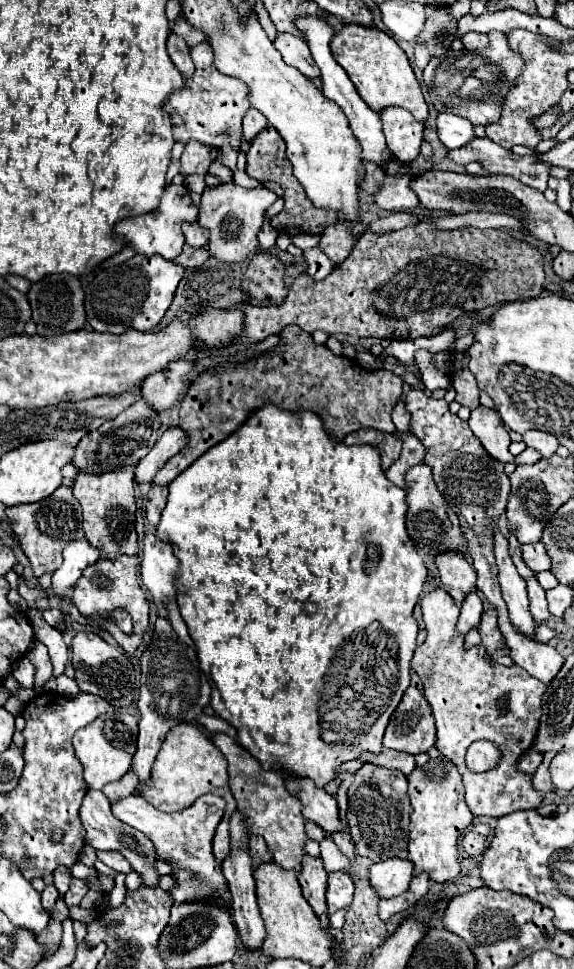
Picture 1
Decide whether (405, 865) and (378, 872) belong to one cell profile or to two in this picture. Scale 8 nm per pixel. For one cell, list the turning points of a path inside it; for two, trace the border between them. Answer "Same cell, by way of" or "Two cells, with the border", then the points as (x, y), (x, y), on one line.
Same cell, by way of (391, 868)

